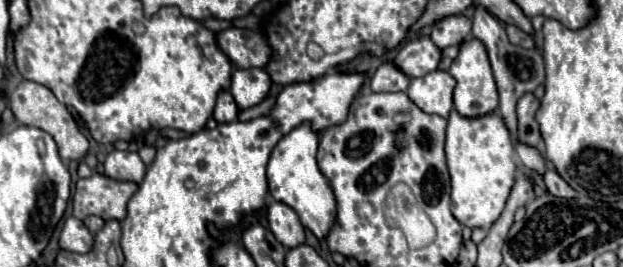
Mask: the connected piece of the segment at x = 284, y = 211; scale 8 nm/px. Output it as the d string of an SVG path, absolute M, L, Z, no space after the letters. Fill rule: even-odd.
M271 203L267 207L267 221L269 229L277 237L279 243L283 243L287 249L293 249L297 245L305 243L305 229L297 217L297 213L285 205L285 203Z

